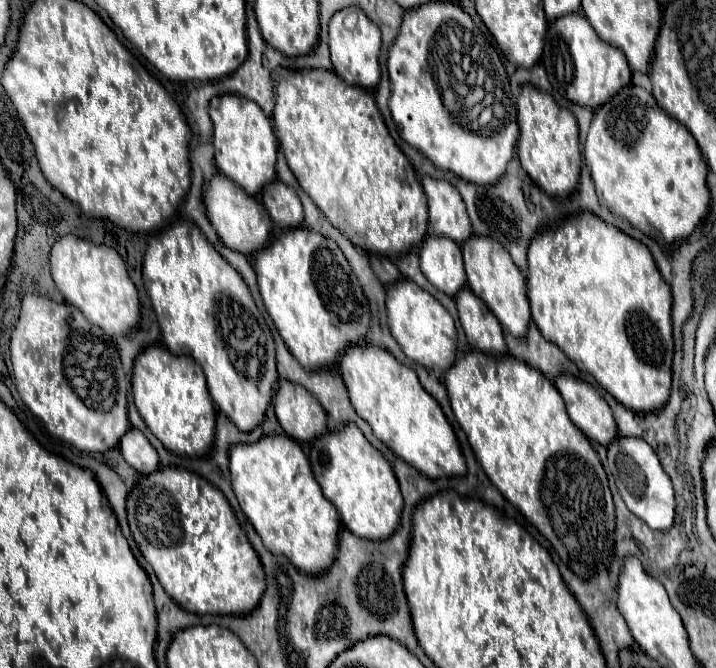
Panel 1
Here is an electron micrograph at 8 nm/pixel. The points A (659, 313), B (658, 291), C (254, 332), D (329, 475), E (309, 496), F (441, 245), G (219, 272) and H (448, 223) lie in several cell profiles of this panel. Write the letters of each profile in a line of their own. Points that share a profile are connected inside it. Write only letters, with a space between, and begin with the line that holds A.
A B
C G
D
E
F
H

